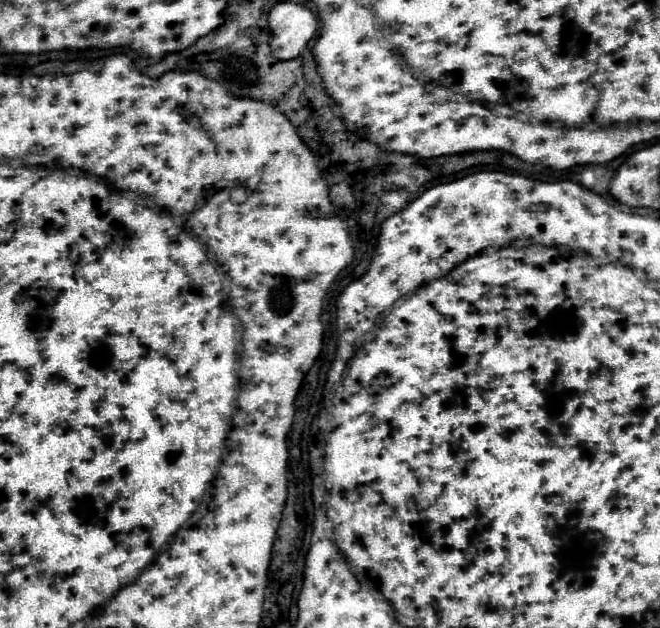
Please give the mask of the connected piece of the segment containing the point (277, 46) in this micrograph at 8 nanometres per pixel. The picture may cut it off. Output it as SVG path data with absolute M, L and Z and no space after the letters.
M281 1L269 11L271 51L279 61L297 59L305 45L315 37L315 15L297 3Z

